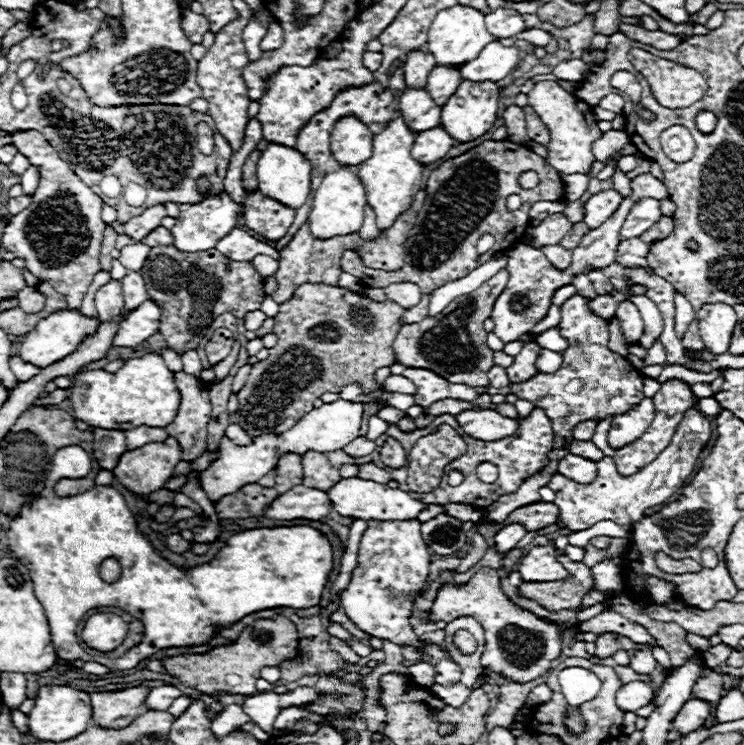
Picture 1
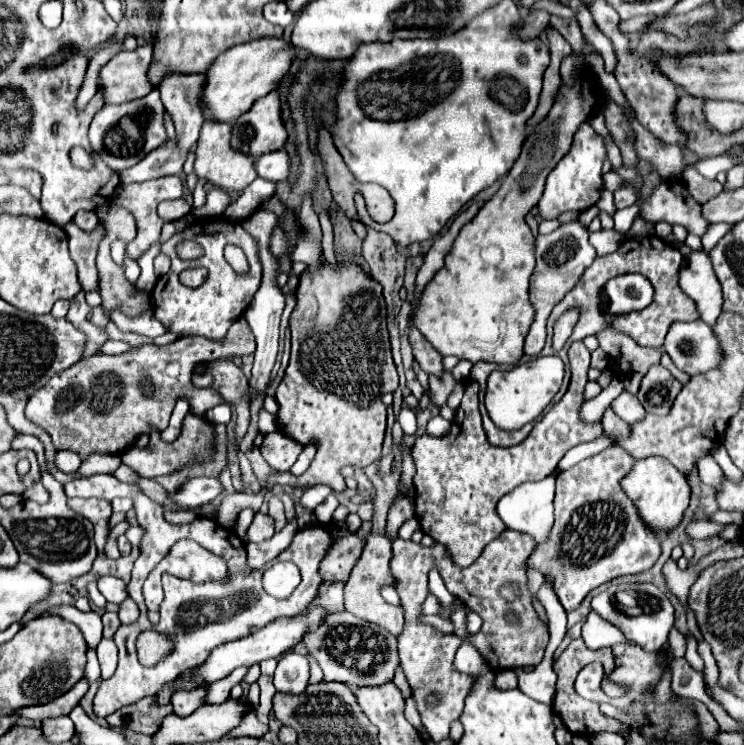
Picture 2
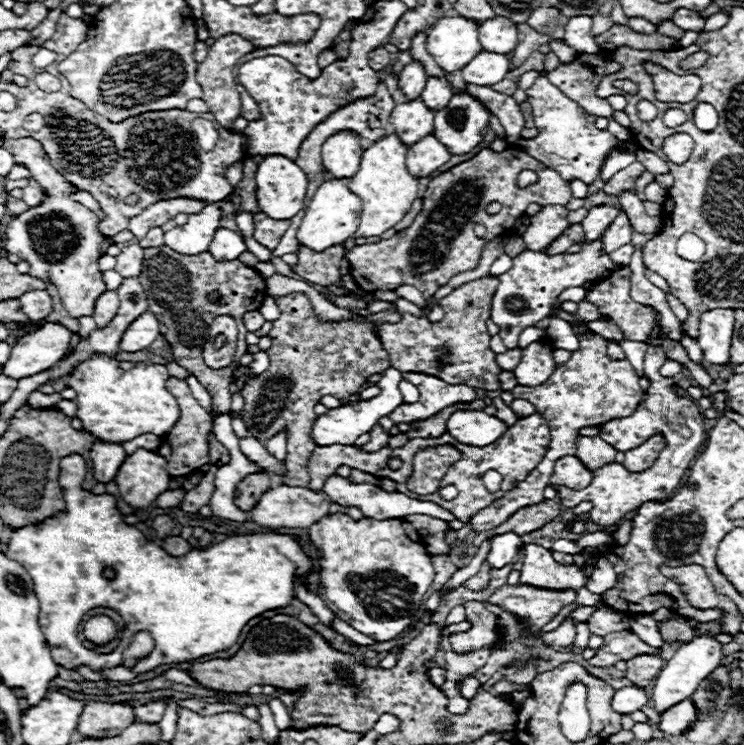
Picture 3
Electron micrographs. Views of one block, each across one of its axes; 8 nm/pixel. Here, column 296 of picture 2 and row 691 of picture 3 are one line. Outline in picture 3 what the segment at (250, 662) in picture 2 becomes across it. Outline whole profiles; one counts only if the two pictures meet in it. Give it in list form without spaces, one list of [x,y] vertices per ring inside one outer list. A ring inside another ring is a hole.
[[[626,686],[614,692],[612,696],[612,710],[618,714],[630,714],[640,710],[644,704],[648,702],[648,696],[644,694],[644,690],[634,688],[634,686]]]

